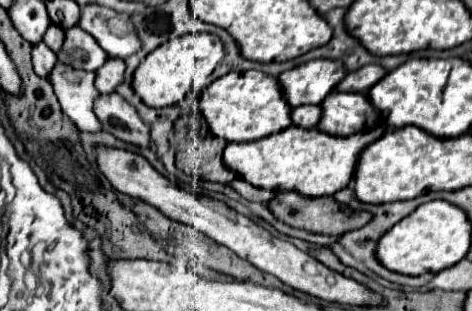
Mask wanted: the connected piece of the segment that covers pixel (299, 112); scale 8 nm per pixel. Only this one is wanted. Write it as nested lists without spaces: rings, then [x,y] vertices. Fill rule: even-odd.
[[[298,106],[292,108],[292,124],[302,126],[302,128],[314,128],[320,120],[320,106]]]

